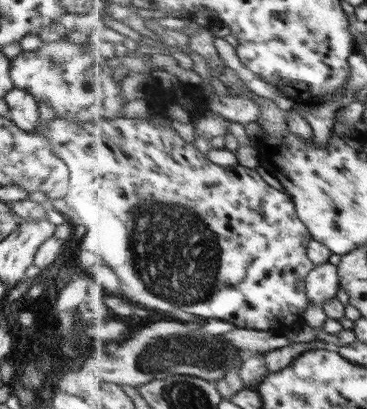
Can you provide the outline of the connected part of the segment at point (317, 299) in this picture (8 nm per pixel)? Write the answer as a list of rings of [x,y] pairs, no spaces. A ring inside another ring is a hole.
[[[326,263],[316,266],[307,280],[307,292],[310,301],[322,308],[332,299],[336,299],[341,287],[341,274],[339,266]]]

